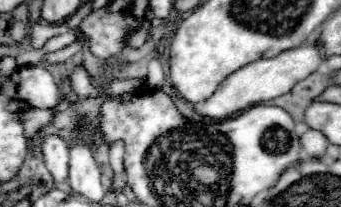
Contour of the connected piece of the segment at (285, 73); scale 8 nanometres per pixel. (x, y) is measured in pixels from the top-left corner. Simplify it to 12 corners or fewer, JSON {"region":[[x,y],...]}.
{"region":[[313,41],[229,75],[193,109],[225,121],[289,93],[323,61]]}

